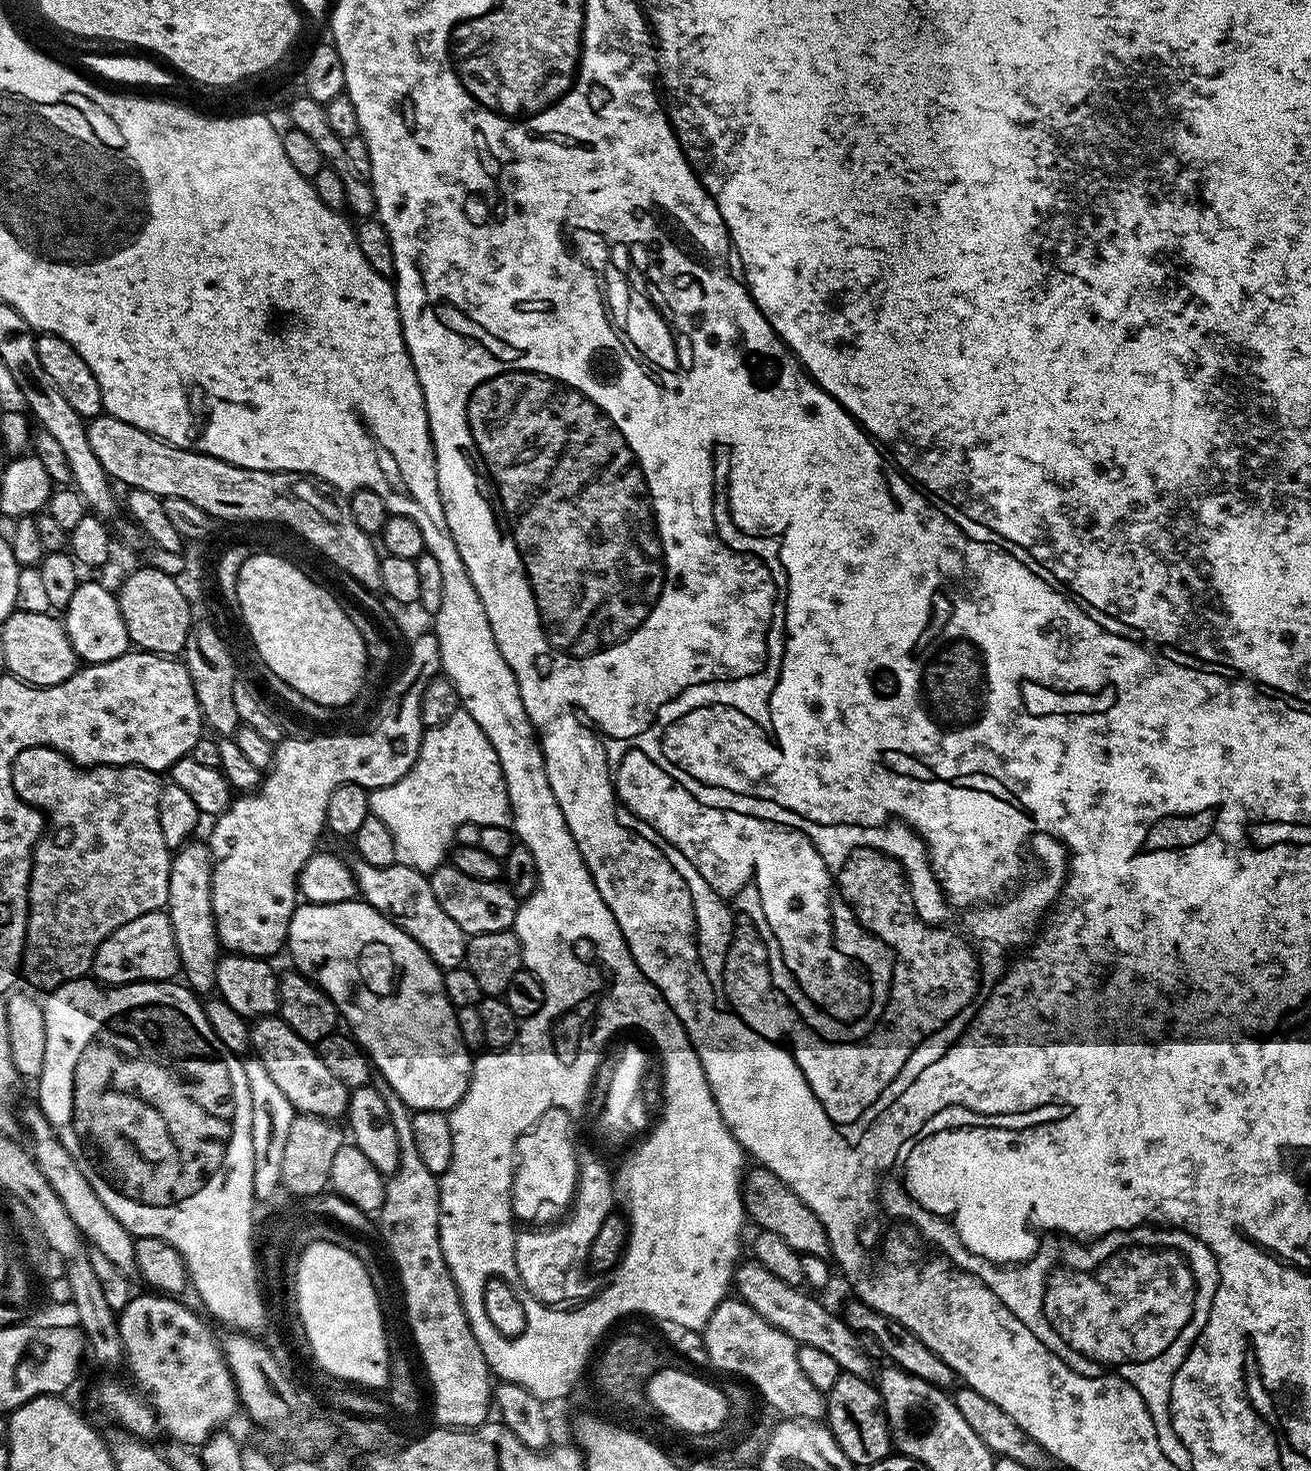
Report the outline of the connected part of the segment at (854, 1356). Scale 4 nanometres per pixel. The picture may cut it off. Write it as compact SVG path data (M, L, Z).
M755 1258L746 1260L736 1265L734 1292L739 1299L749 1304L758 1314L762 1314L766 1322L795 1340L797 1345L814 1346L814 1350L830 1354L830 1358L838 1362L841 1373L854 1374L863 1380L873 1375L874 1360L866 1354L861 1333L855 1332L843 1315L835 1316L822 1301L807 1296L812 1294L801 1290L797 1285L782 1282L782 1278L774 1278L774 1274L770 1274L770 1270L766 1270L766 1266L762 1266Z

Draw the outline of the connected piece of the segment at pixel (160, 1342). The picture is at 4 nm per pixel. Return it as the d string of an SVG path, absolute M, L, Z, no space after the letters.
M140 1294L133 1295L130 1303L124 1307L123 1310L118 1314L118 1319L120 1321L120 1333L124 1339L124 1354L126 1357L126 1368L132 1371L132 1376L136 1379L136 1384L145 1392L146 1395L152 1399L152 1408L144 1408L144 1404L135 1396L132 1392L124 1392L124 1388L116 1380L108 1380L105 1384L100 1384L96 1388L96 1404L100 1407L100 1412L108 1420L113 1420L116 1426L119 1426L123 1431L127 1432L130 1436L135 1436L137 1438L152 1438L156 1432L156 1424L161 1428L162 1431L168 1435L175 1443L186 1444L189 1446L202 1446L210 1437L218 1431L221 1431L225 1427L224 1424L232 1415L235 1414L236 1408L238 1412L238 1389L236 1386L236 1380L232 1377L232 1369L228 1367L227 1360L224 1359L224 1350L219 1339L216 1340L212 1337L212 1332L210 1329L204 1325L205 1317L203 1315L195 1316L190 1309L184 1304L179 1304L179 1299L173 1298L168 1294L148 1294L152 1296L140 1296Z

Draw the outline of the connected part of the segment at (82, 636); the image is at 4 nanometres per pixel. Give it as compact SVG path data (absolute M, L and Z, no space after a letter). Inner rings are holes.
M85 579L74 590L67 608L62 612L62 627L68 633L77 657L88 664L101 664L118 658L129 651L130 641L126 634L126 622L122 622L122 610L117 593L104 584Z

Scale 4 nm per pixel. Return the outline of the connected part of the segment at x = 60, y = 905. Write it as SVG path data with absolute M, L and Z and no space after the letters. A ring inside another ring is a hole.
M23 748L12 763L12 785L31 808L38 808L46 814L48 831L41 836L36 849L32 851L32 873L28 883L28 933L24 939L22 976L36 988L61 988L66 982L79 980L91 973L98 946L102 946L102 942L106 942L106 938L110 938L110 934L114 934L118 926L126 926L126 922L134 922L134 918L142 918L142 914L161 911L167 905L173 853L162 839L162 826L158 826L158 798L162 780L157 773L135 766L97 766L81 770L67 756L53 748Z

